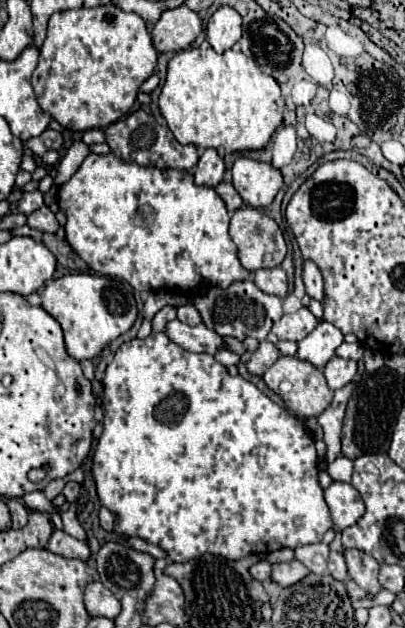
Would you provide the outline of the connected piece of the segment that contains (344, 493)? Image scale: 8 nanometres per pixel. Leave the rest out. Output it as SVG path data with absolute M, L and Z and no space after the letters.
M333 481L325 489L325 501L329 505L335 531L343 531L345 527L351 527L365 513L363 499L351 483Z

